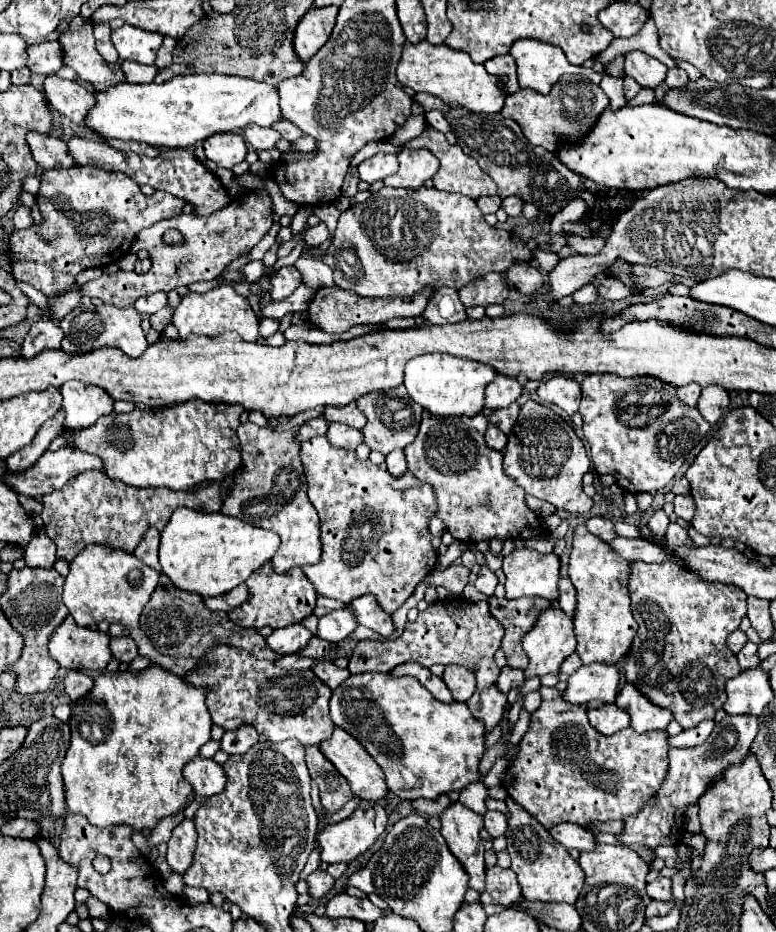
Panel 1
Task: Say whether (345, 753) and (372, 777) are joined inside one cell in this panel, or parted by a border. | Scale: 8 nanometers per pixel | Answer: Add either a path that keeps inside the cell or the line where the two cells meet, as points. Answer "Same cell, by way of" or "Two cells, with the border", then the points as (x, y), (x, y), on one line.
Same cell, by way of (361, 766)

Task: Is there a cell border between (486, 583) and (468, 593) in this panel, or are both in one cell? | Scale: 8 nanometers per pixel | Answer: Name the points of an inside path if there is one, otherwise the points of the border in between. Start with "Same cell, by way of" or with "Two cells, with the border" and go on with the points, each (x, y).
Two cells, with the border (474, 584), (476, 586), (476, 589), (478, 589), (480, 593), (483, 593), (484, 595), (490, 598)

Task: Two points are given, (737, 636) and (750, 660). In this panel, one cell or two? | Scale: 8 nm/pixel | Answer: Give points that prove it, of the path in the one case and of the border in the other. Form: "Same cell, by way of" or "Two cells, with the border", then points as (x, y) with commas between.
Two cells, with the border (736, 655), (742, 650), (742, 647), (749, 641)

